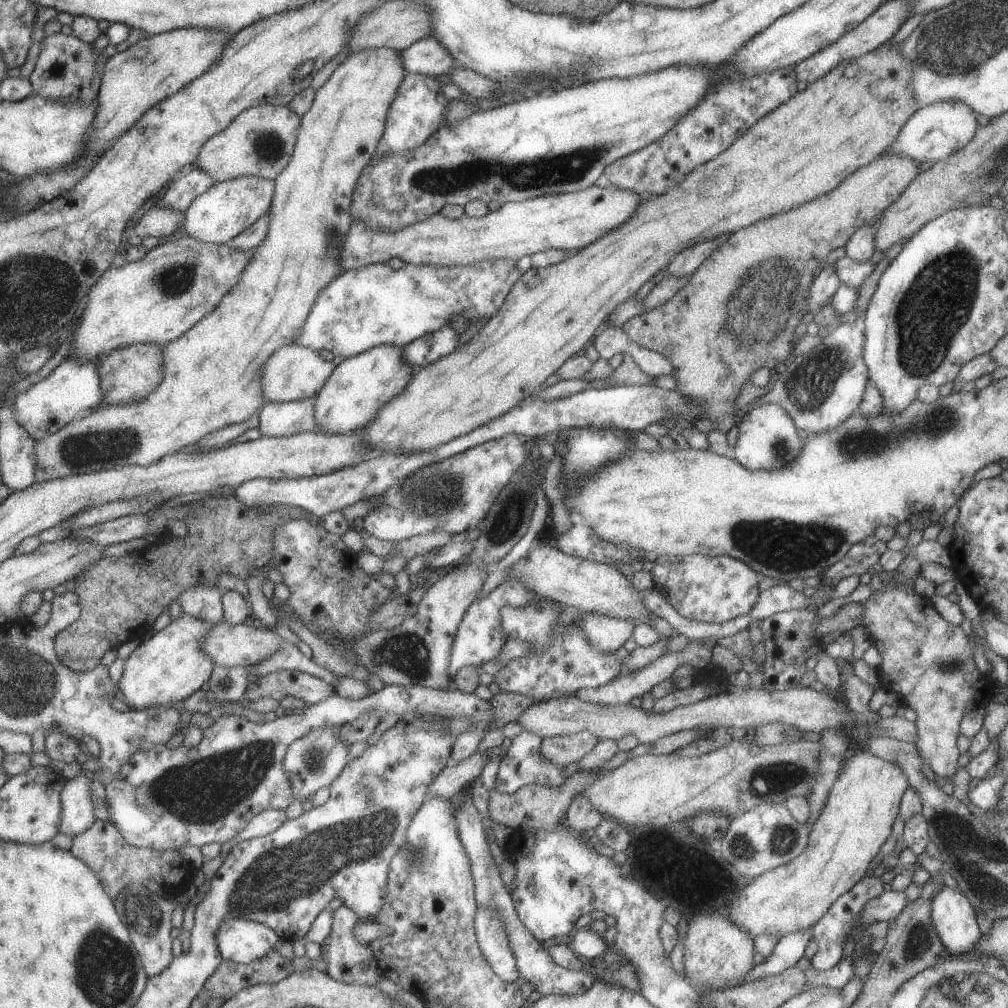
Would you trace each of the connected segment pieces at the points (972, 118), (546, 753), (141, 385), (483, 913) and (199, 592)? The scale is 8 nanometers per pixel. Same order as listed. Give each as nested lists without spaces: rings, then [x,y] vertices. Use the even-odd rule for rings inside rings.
[[[957,100],[935,102],[935,104],[918,108],[910,118],[907,118],[899,130],[899,134],[895,136],[895,140],[885,148],[885,152],[881,156],[899,154],[899,156],[913,158],[917,164],[935,163],[963,148],[974,136],[977,128],[975,112],[969,106],[965,106],[963,102],[957,102]]]
[[[587,730],[555,737],[543,737],[539,746],[539,754],[545,760],[549,760],[549,764],[564,768],[570,763],[577,763],[577,760],[581,760],[597,742],[599,738]]]
[[[131,343],[100,356],[97,366],[99,366],[99,388],[103,392],[103,398],[98,406],[133,404],[143,400],[163,378],[162,349],[162,346],[155,343]]]
[[[477,908],[474,918],[474,928],[476,942],[479,944],[481,955],[485,958],[489,967],[505,984],[515,983],[518,977],[515,958],[510,950],[505,930],[503,930],[503,922],[499,920],[497,912],[493,908]]]
[[[191,586],[183,594],[179,594],[176,600],[184,614],[203,620],[203,624],[219,624],[224,622],[221,598],[223,592],[216,586]]]

